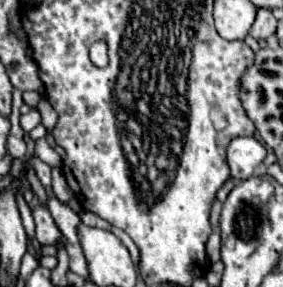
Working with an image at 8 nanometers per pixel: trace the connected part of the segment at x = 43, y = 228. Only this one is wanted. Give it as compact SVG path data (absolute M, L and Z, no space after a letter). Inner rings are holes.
M36 206L32 216L36 222L36 240L40 244L48 244L48 246L54 246L56 250L60 250L62 248L62 234L60 234L58 226L54 224L50 212L44 206Z

